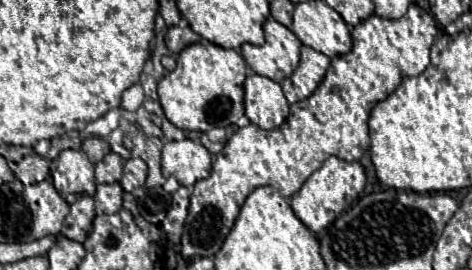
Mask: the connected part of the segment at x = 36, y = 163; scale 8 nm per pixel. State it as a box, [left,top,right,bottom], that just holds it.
[16,154,50,185]

